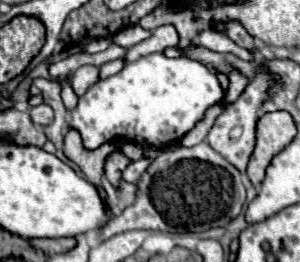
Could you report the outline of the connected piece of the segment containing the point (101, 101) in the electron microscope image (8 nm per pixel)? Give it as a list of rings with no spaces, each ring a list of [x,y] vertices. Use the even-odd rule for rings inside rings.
[[[148,54],[126,64],[118,74],[98,80],[72,110],[70,128],[82,134],[84,146],[94,150],[106,140],[132,140],[140,144],[164,146],[180,142],[192,126],[204,116],[206,108],[224,96],[218,76],[204,64],[188,58],[168,58]]]

